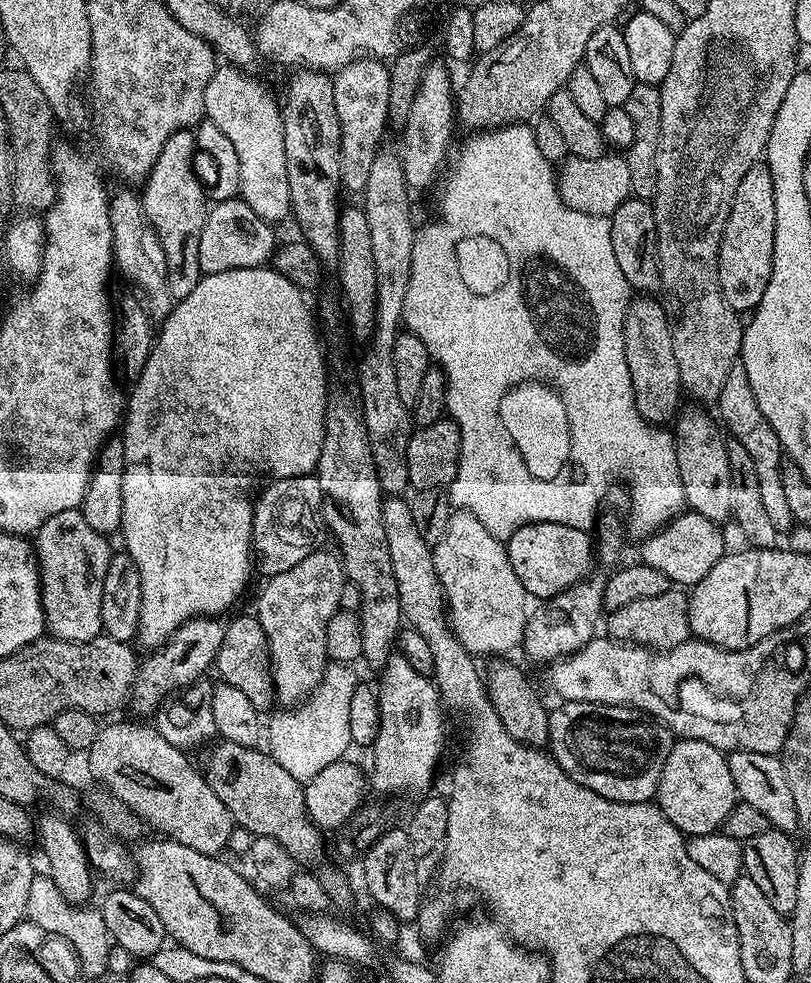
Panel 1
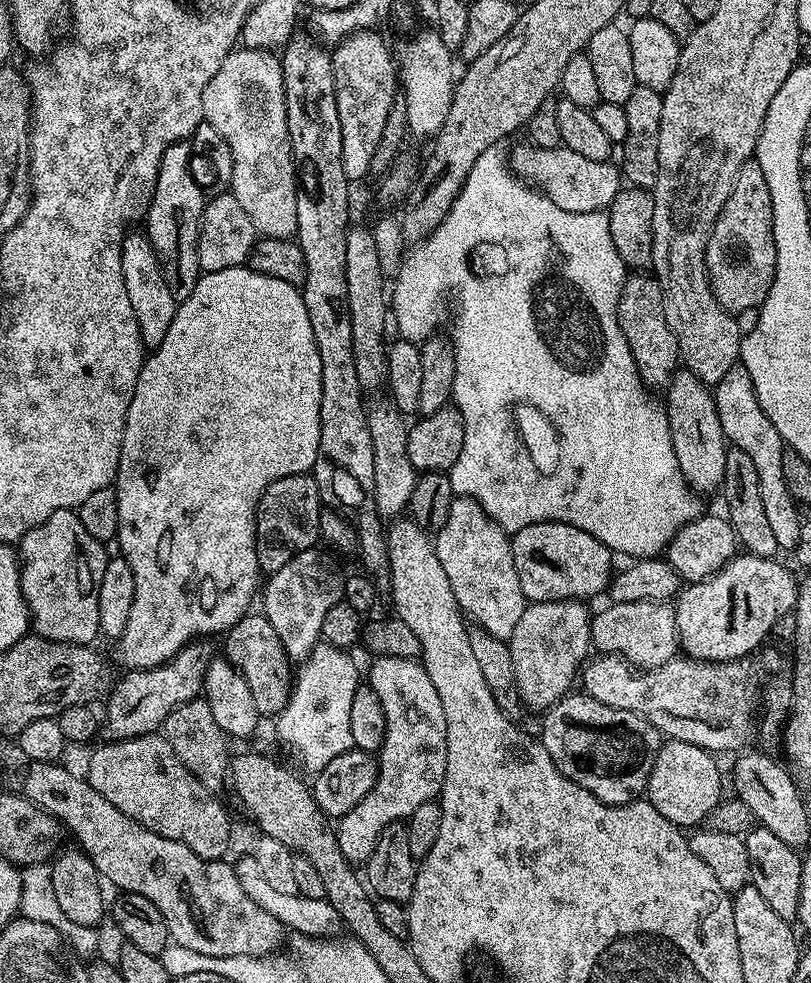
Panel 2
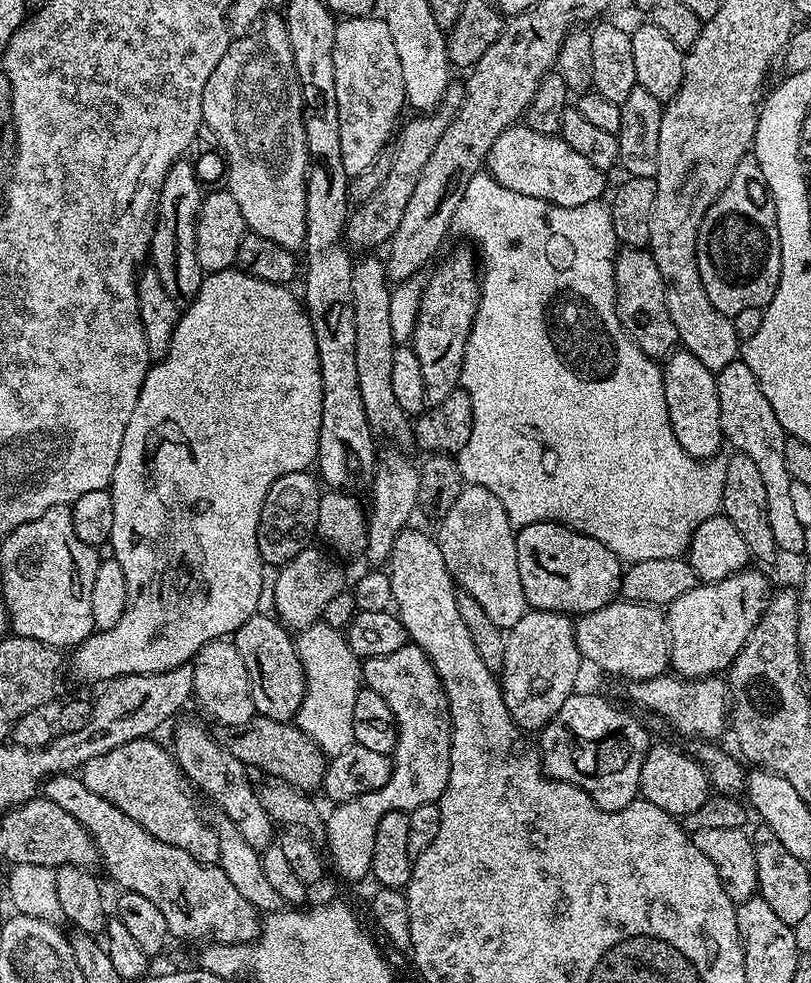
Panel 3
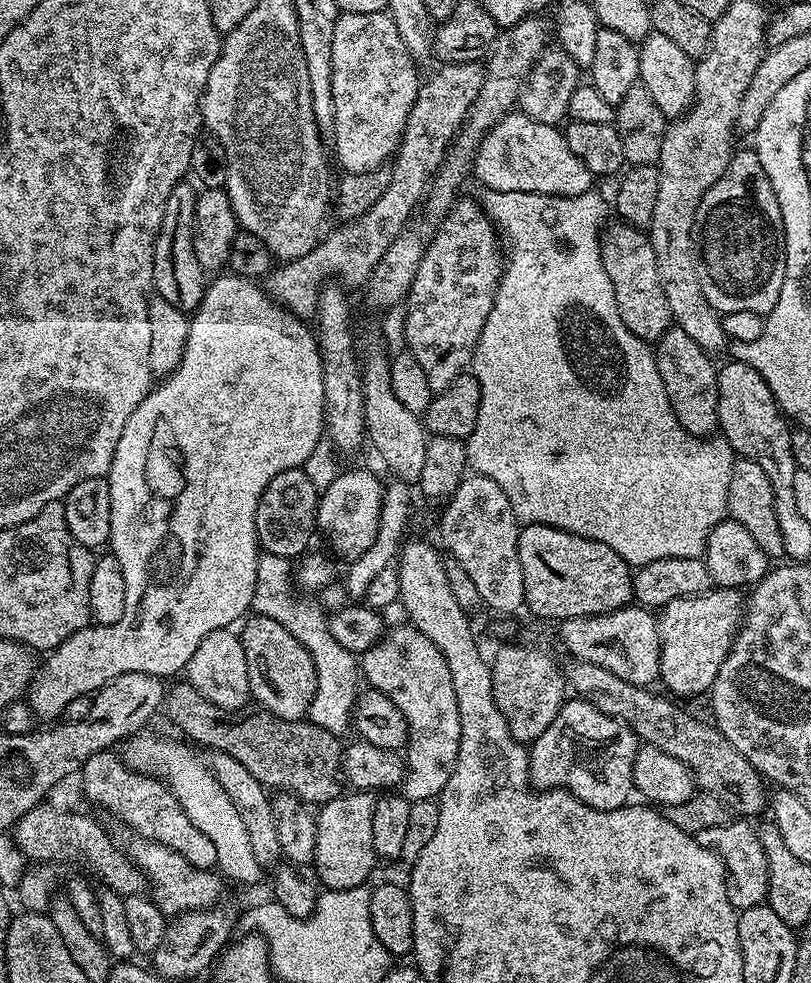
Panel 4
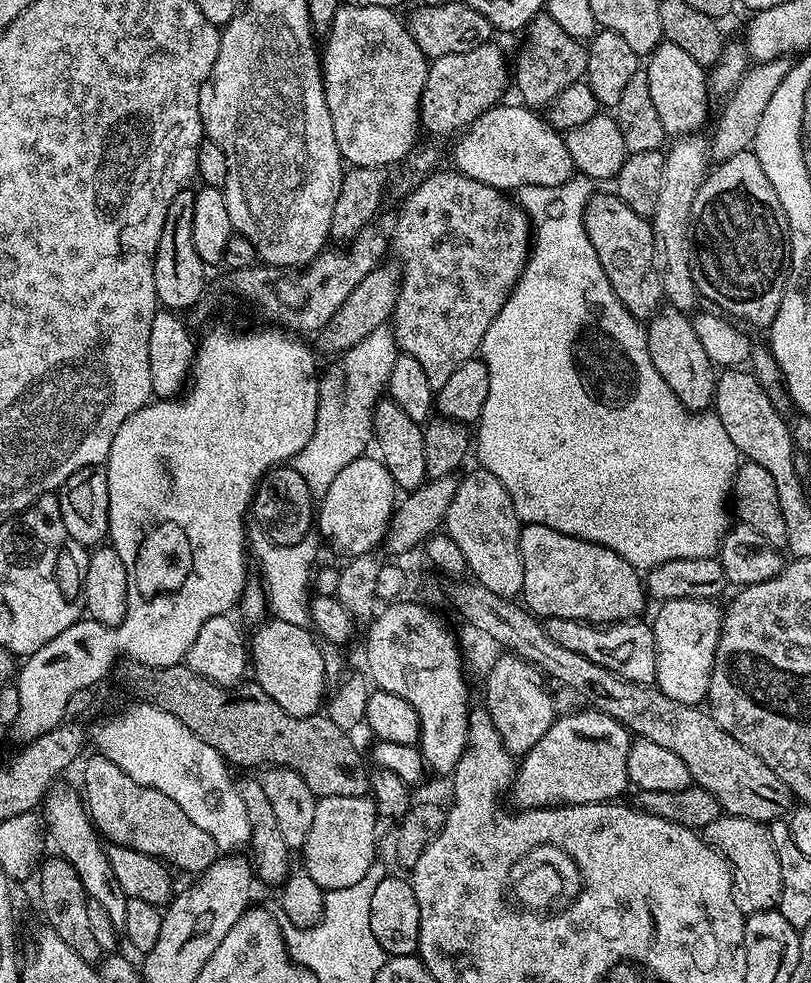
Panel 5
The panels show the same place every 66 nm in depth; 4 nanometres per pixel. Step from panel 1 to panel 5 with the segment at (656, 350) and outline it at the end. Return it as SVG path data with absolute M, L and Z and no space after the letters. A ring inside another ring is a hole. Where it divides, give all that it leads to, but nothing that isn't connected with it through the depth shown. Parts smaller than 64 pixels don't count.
M596 194L584 208L584 229L622 306L626 306L629 314L638 321L651 320L660 311L665 299L658 282L658 270L654 266L654 234L651 223L645 217L634 214L634 210L630 210L630 206L626 206L626 202L622 202L619 196Z

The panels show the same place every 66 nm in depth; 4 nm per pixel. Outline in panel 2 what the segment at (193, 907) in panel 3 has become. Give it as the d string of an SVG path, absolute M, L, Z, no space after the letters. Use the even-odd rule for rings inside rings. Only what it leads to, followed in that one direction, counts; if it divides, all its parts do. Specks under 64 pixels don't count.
M63 763L54 764L32 764L30 770L24 776L24 788L22 795L26 797L31 804L36 804L44 812L49 812L54 819L59 820L65 829L68 828L76 835L75 843L89 856L94 862L96 869L100 871L101 877L105 881L108 880L120 892L133 892L134 894L142 894L142 898L146 898L149 902L154 902L154 906L158 906L158 914L162 914L162 918L168 927L168 935L171 943L178 946L186 946L189 950L195 950L197 954L210 954L210 958L234 958L235 956L271 956L277 951L276 948L285 943L286 929L283 924L278 922L278 918L274 918L271 914L266 914L266 910L262 910L262 906L258 906L246 894L246 890L242 890L242 882L238 882L235 867L231 863L224 860L207 860L206 858L198 858L198 854L194 854L194 850L190 850L190 846L182 846L182 842L174 842L170 838L162 838L158 834L154 834L154 830L150 830L146 826L142 826L138 821L130 819L126 814L122 814L122 810L118 810L118 806L114 806L110 802L106 802L106 798L102 798L102 794L98 794L98 790L94 790L94 786L88 784L87 779L83 775L75 776L68 768L63 768Z

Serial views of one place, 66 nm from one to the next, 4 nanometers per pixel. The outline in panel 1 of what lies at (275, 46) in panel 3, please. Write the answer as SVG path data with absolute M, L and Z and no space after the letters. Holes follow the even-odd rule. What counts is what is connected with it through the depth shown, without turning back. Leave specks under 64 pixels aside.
M231 66L217 67L216 73L210 78L210 82L206 82L206 102L204 103L204 114L207 119L214 122L214 126L218 126L218 130L222 130L222 134L226 134L226 138L230 138L230 142L234 142L234 150L238 150L238 162L240 163L240 191L239 199L246 202L246 206L250 206L250 210L254 210L254 214L258 214L258 218L269 222L277 222L276 220L289 219L292 210L292 199L290 198L290 182L286 174L286 150L284 149L284 121L282 119L281 109L278 104L272 101L272 96L252 77L247 71L233 68Z

